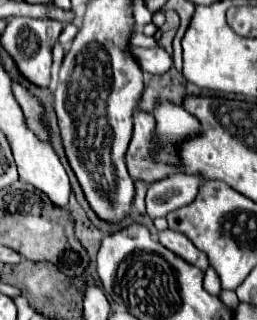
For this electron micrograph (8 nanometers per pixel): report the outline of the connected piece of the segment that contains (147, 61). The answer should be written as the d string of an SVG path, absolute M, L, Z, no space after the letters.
M132 47L130 53L138 59L140 67L152 75L164 75L172 67L172 57L162 49L142 49L142 47Z

